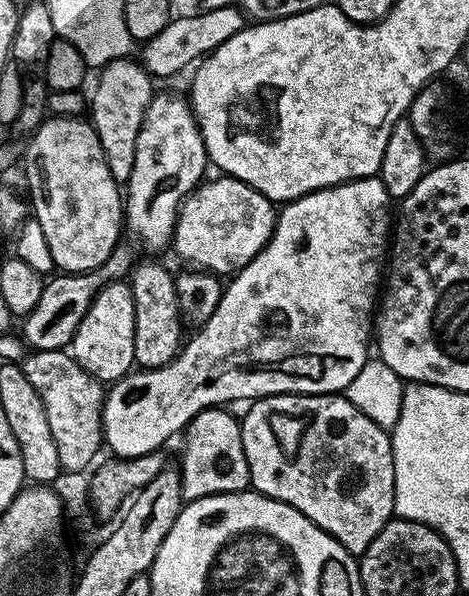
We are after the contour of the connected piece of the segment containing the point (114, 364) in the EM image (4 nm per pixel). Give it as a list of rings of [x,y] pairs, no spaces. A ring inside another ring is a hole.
[[[110,282],[91,302],[79,330],[75,330],[71,345],[73,359],[102,382],[116,382],[129,375],[134,367],[135,306],[128,283]]]

